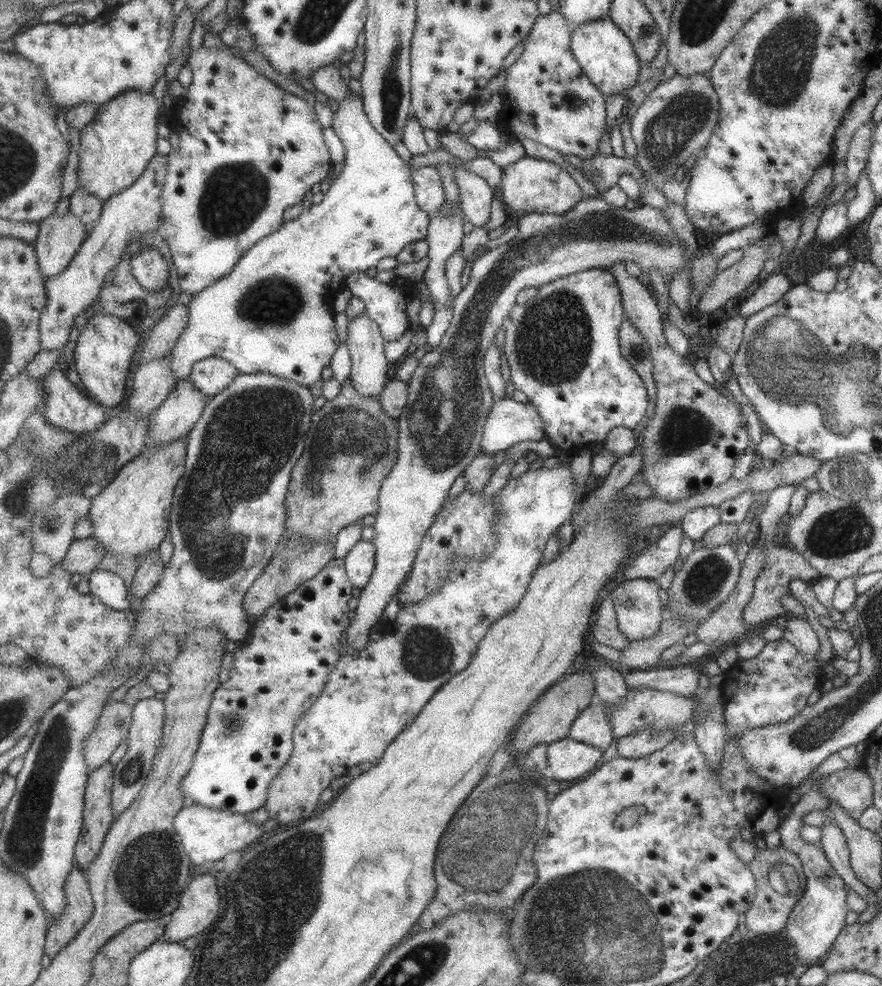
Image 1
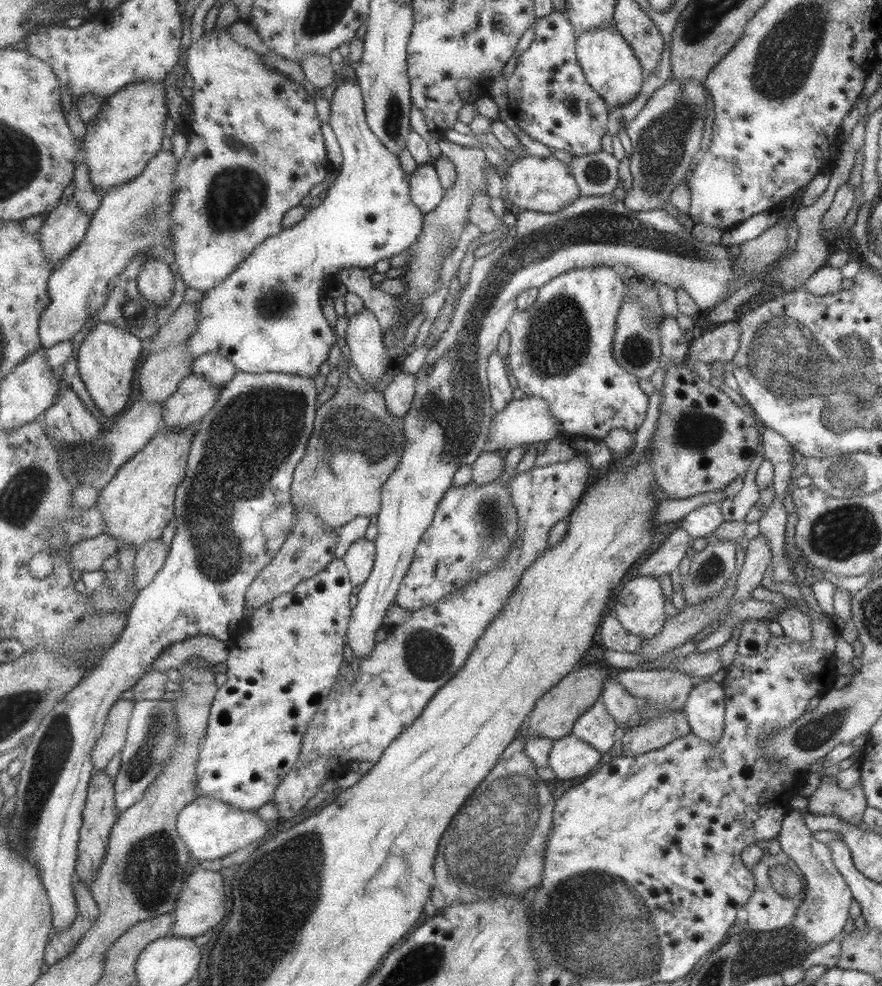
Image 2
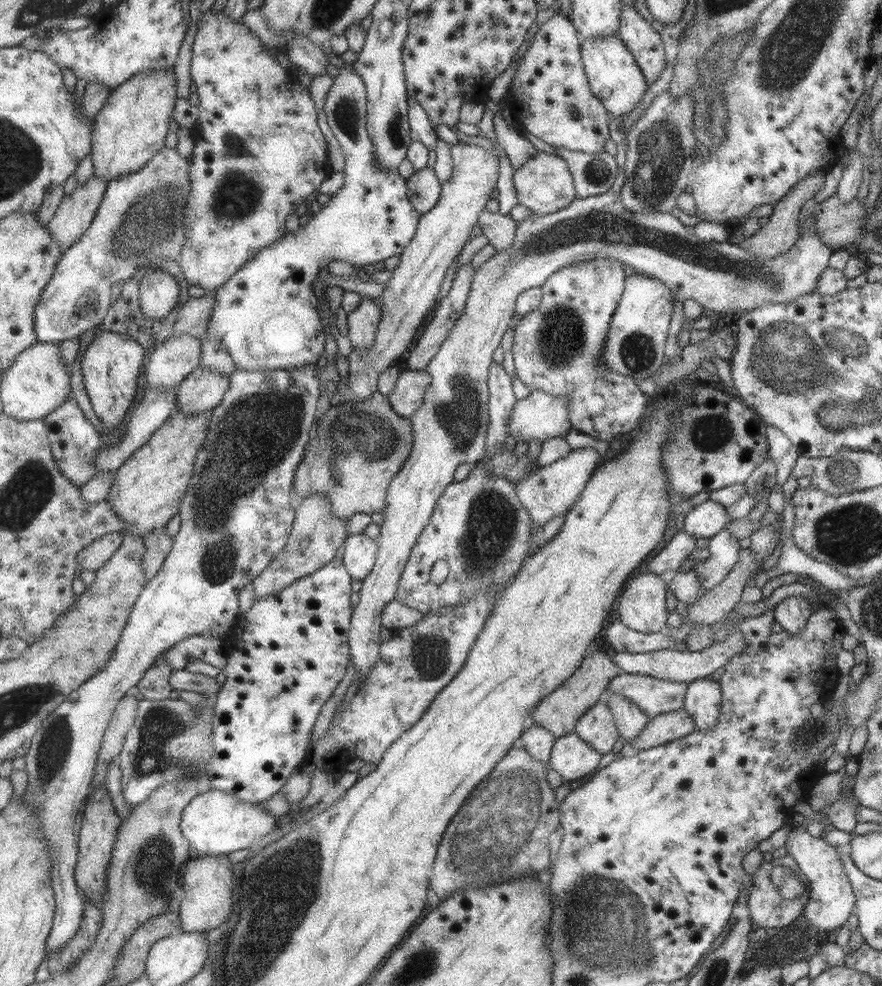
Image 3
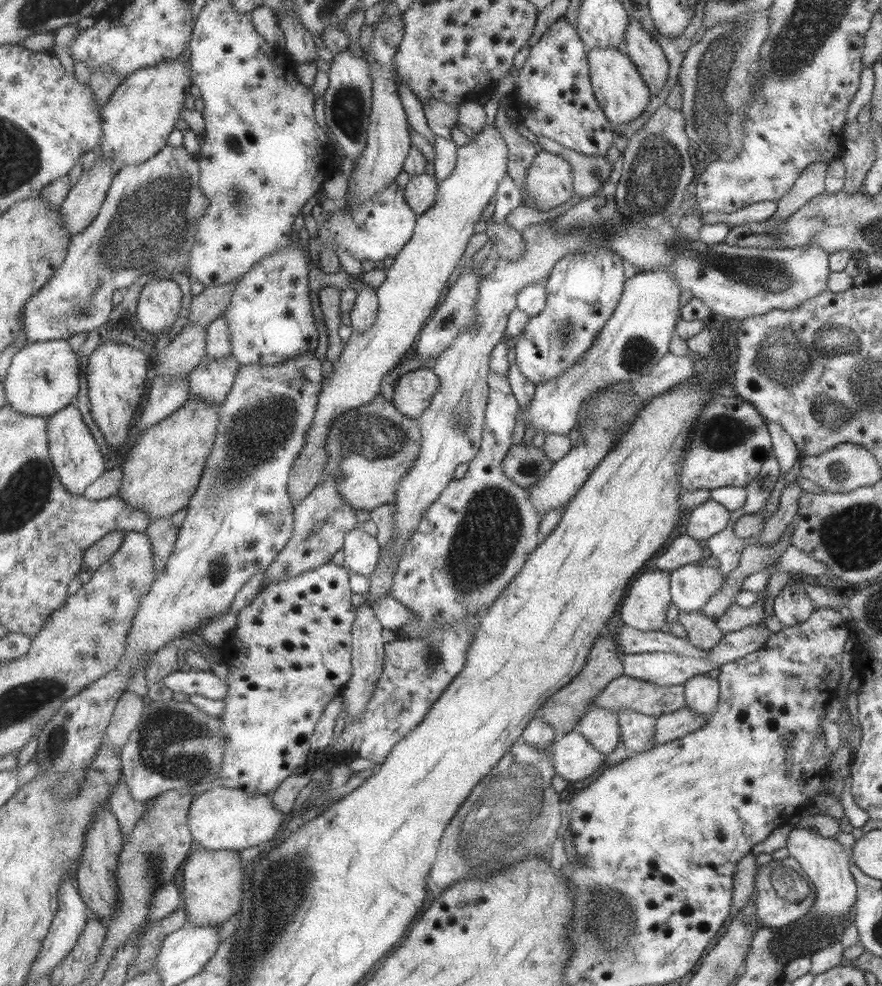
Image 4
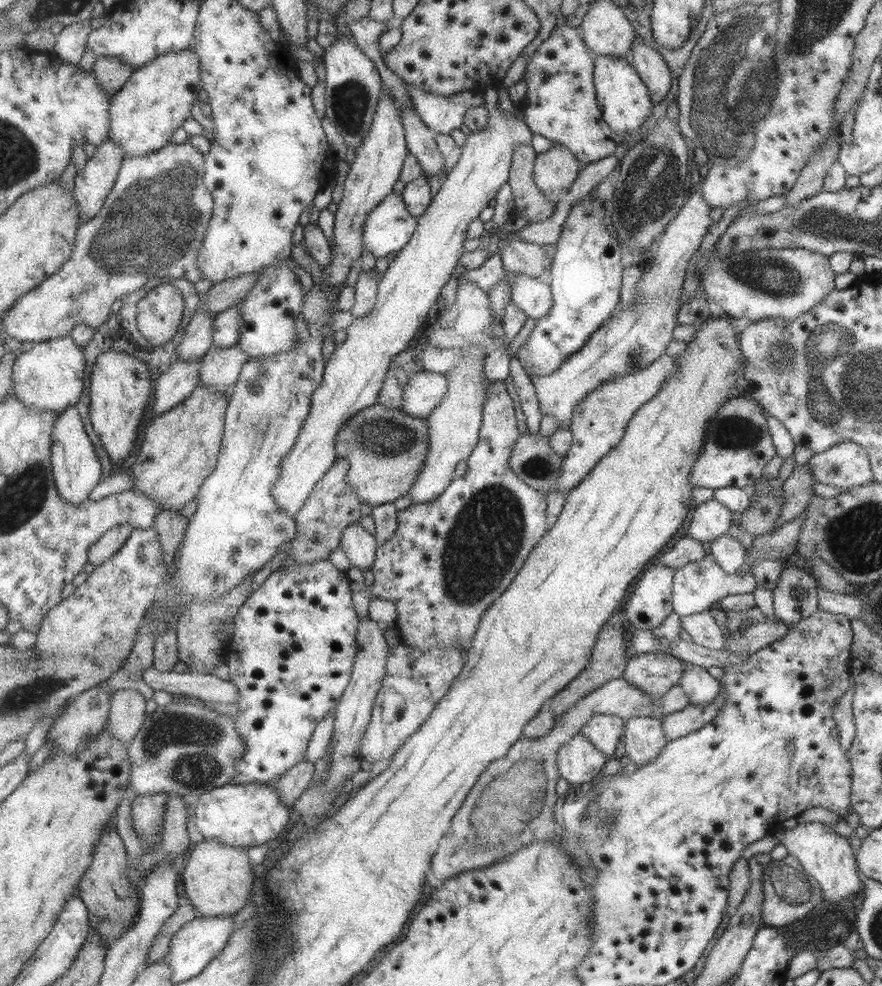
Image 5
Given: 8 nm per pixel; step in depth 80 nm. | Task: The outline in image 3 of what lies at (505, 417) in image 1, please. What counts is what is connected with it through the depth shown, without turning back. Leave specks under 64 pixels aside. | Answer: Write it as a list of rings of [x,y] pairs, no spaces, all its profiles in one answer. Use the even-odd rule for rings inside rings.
[[[533,390],[514,405],[509,419],[509,434],[515,436],[515,442],[564,437],[572,428],[567,402],[570,402],[567,397]]]

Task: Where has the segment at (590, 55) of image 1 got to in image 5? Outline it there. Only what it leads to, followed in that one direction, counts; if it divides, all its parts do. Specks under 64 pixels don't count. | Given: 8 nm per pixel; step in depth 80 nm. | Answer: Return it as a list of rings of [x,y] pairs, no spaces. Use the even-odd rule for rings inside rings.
[[[596,56],[593,67],[593,84],[602,119],[615,133],[615,136],[637,130],[651,115],[652,103],[648,90],[628,58]]]

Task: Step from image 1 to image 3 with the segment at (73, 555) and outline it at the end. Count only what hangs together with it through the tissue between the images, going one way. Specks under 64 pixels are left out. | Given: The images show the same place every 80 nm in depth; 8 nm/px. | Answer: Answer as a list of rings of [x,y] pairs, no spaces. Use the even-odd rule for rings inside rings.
[[[109,533],[97,539],[78,555],[82,570],[99,570],[121,548],[123,533]]]

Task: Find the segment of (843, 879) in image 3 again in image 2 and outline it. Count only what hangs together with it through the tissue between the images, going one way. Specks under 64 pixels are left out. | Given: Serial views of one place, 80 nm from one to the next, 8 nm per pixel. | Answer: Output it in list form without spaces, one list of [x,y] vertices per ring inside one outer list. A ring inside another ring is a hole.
[[[791,809],[783,818],[778,832],[778,842],[781,851],[797,865],[805,885],[803,900],[797,907],[790,927],[804,936],[810,948],[818,948],[841,933],[847,922],[849,904],[853,900],[851,891],[831,862],[829,848],[812,837],[812,832],[806,828],[798,810]]]

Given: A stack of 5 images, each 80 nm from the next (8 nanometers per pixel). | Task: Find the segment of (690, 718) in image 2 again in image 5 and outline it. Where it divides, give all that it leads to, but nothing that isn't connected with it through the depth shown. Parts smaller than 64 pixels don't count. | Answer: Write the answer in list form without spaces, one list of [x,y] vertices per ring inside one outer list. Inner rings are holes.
[[[686,663],[680,677],[676,680],[691,705],[706,705],[716,697],[721,688],[720,682],[711,677],[706,668]]]

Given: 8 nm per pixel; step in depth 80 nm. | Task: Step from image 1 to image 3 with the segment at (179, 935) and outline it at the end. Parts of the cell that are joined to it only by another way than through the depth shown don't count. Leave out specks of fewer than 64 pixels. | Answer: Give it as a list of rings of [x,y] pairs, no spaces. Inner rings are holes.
[[[227,854],[194,857],[186,864],[182,880],[186,897],[179,903],[183,932],[207,932],[225,924],[233,912],[235,872]]]

